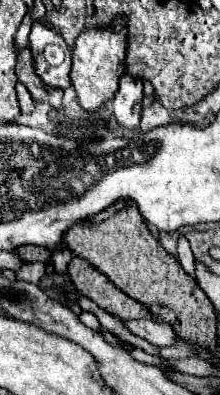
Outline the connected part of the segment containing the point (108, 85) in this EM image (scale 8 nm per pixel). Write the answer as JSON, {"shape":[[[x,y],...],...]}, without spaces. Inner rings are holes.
{"shape":[[[117,16],[109,26],[85,26],[83,34],[75,40],[73,46],[73,70],[71,80],[79,98],[79,104],[85,110],[97,110],[107,100],[111,100],[119,88],[119,78],[125,74],[125,48],[127,48],[127,20]]]}

